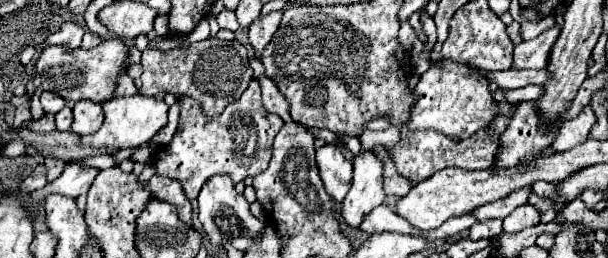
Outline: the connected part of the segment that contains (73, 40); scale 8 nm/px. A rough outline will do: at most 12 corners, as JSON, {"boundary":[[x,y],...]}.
{"boundary":[[64,23],[52,33],[47,45],[80,47],[84,29],[76,23]]}

